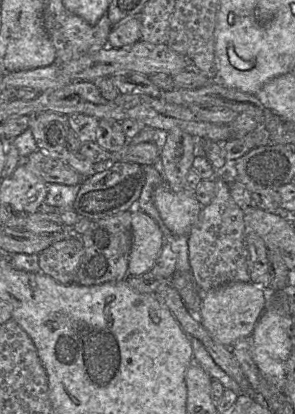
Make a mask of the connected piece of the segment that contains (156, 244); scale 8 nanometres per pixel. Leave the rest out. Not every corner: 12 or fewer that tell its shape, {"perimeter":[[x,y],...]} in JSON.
{"perimeter":[[131,211],[128,275],[150,272],[164,245],[154,219]]}

